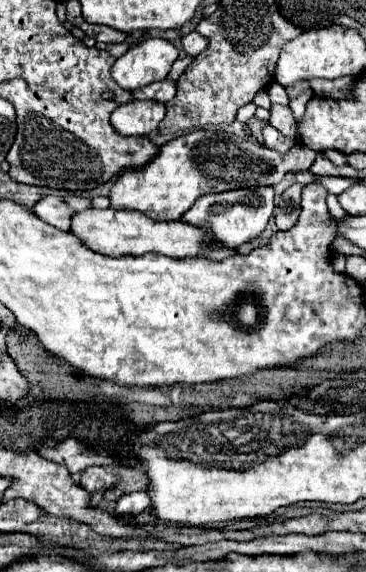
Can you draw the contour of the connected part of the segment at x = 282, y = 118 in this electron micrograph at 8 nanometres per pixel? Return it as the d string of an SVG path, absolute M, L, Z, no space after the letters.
M272 105L270 109L270 125L274 125L284 137L292 139L298 143L298 123L290 111L290 107L282 107L282 105Z

